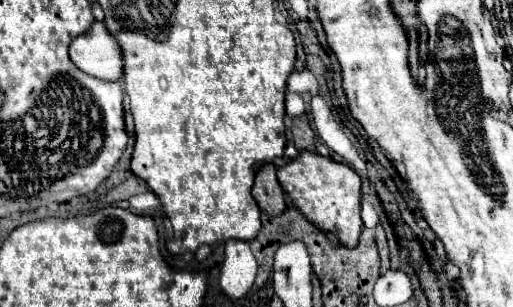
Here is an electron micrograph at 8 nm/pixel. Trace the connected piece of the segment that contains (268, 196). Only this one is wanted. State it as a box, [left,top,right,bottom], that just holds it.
[252,163,286,213]

